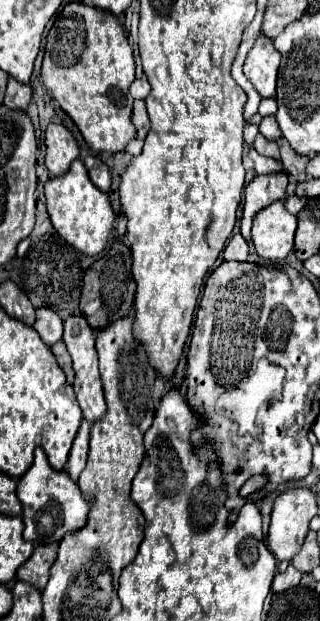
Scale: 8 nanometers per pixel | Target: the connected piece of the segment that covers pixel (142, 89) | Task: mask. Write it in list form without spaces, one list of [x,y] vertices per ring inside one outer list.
[[[141,76],[141,78],[135,78],[131,82],[131,88],[129,90],[131,90],[131,96],[133,98],[147,98],[147,94],[151,90],[151,84],[149,84],[147,76]]]

